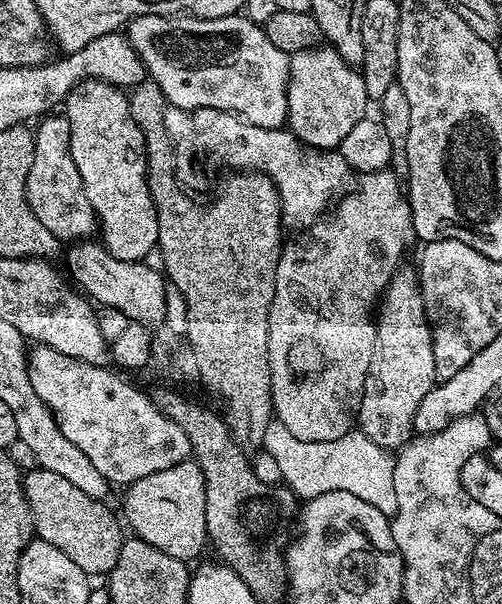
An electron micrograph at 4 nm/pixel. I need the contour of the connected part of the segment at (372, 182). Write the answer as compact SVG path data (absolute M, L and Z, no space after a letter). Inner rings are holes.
M389 168L379 169L376 173L361 174L362 182L358 185L358 193L347 192L333 206L332 212L321 223L315 223L305 230L303 241L287 248L278 260L276 267L276 295L272 299L272 307L268 315L268 367L270 368L270 401L274 405L273 416L296 435L296 439L304 442L320 443L340 439L340 435L349 433L356 425L361 396L364 395L365 376L368 375L369 364L374 358L377 347L377 327L375 325L376 306L389 287L390 280L403 264L402 256L410 244L415 244L414 219L410 210L403 182Z

